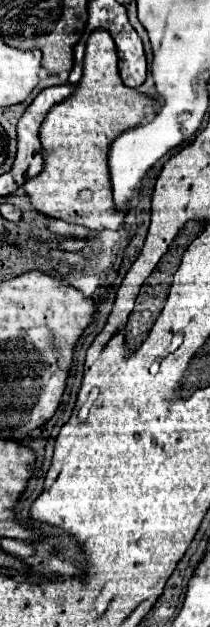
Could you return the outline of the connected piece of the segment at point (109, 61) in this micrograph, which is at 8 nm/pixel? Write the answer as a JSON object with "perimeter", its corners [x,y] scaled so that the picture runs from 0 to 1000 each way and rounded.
{"perimeter":[[[462,48],[424,57],[414,80],[405,80],[405,108],[395,108],[395,124],[357,140],[357,150],[300,159],[290,166],[252,169],[233,182],[205,191],[195,201],[195,230],[214,236],[214,268],[186,281],[148,284],[119,290],[119,303],[148,316],[148,325],[243,344],[310,351],[329,357],[376,357],[424,367],[576,367],[595,357],[595,338],[548,332],[538,309],[529,309],[529,284],[519,284],[519,262],[510,262],[510,246],[538,220],[557,214],[586,214],[595,207],[624,207],[633,201],[662,201],[700,179],[700,169],[729,169],[738,159],[700,150],[652,147],[643,140],[605,140],[576,124],[567,124],[567,108],[557,108],[557,80],[529,54],[510,48]]]}

